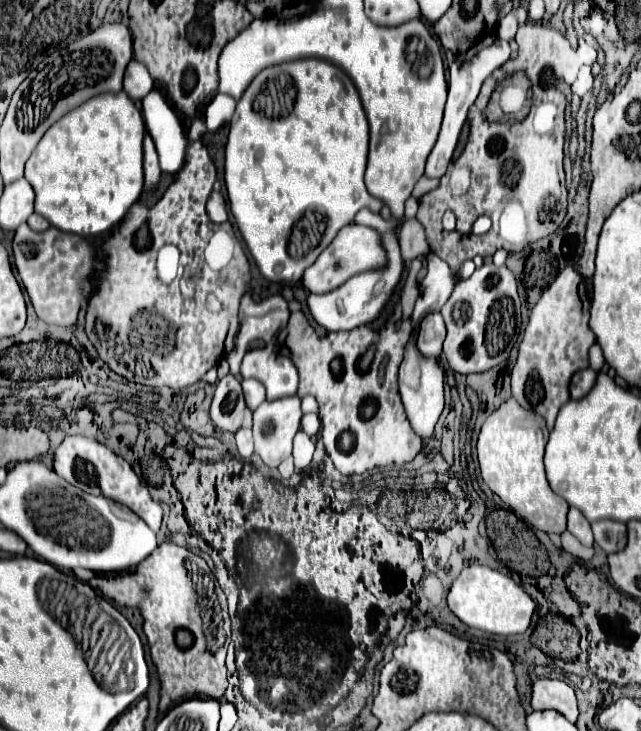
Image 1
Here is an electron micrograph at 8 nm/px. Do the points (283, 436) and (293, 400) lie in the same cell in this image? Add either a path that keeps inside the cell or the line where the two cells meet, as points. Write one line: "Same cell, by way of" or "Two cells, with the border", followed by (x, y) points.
Same cell, by way of (280, 421)

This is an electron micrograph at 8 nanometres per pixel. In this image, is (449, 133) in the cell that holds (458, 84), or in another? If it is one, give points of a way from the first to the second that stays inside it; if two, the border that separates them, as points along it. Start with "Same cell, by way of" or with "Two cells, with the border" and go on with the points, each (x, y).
Same cell, by way of (453, 109)

